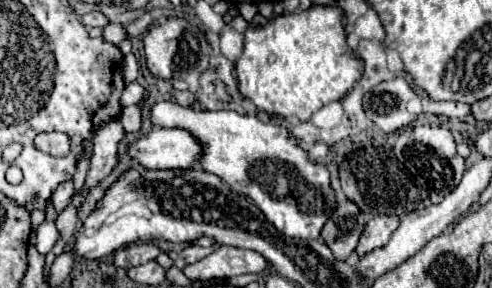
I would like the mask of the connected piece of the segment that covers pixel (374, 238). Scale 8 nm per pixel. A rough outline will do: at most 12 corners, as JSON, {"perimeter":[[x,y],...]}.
{"perimeter":[[378,215],[368,221],[356,255],[364,257],[390,241],[398,217]]}

